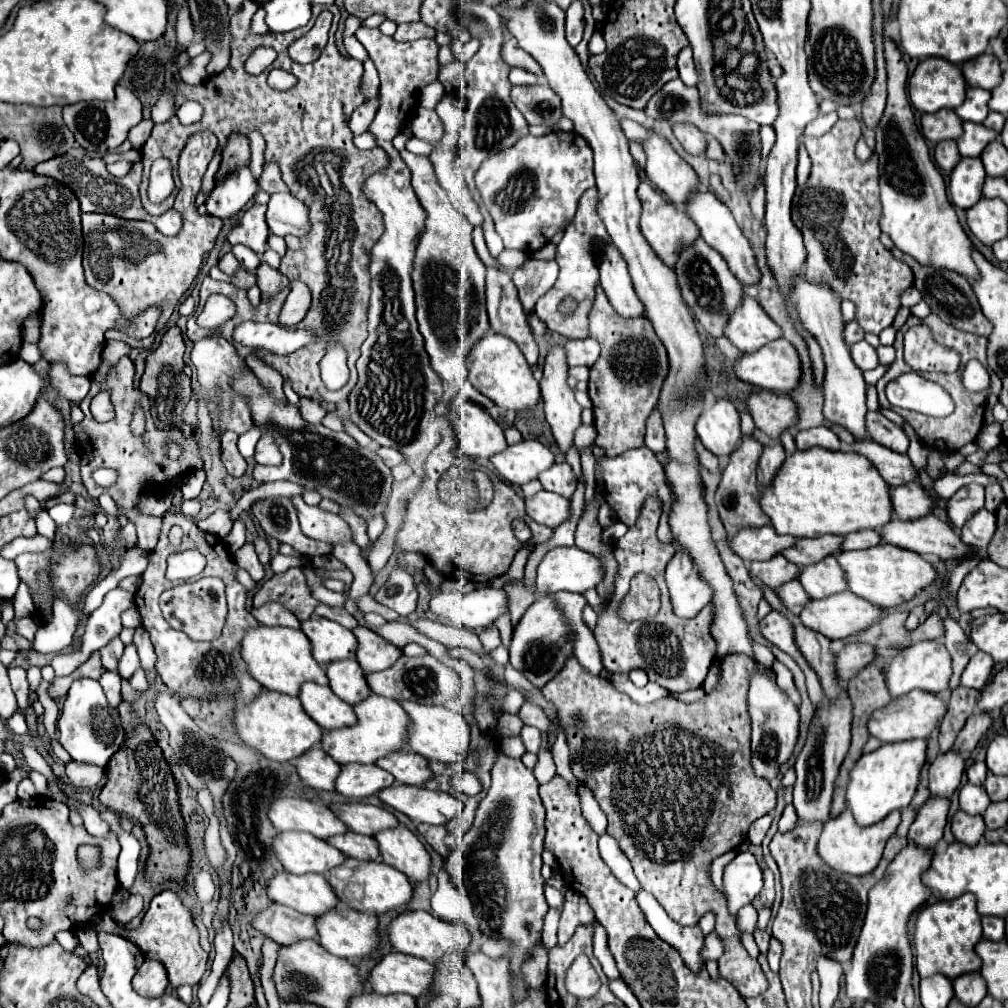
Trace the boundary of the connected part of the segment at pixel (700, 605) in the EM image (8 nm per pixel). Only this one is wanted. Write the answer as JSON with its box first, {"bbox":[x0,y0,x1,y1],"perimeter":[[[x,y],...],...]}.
{"bbox":[666,549,712,619],"perimeter":[[[678,549],[666,567],[666,585],[670,591],[672,611],[680,619],[696,617],[712,597],[712,589],[700,581],[692,559],[684,549]]]}

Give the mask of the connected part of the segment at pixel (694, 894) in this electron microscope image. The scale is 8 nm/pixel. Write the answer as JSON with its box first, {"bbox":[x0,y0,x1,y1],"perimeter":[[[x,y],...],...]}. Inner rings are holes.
{"bbox":[542,655,776,997],"perimeter":[[[570,655],[558,675],[542,687],[542,695],[554,703],[558,711],[570,749],[570,769],[574,777],[592,791],[600,809],[606,813],[608,835],[618,841],[620,849],[630,859],[642,889],[650,891],[680,925],[692,927],[702,915],[716,915],[718,937],[724,943],[724,955],[718,959],[720,975],[730,981],[742,997],[762,995],[768,983],[758,961],[748,957],[736,923],[726,909],[724,895],[714,887],[708,867],[716,857],[736,849],[746,839],[750,825],[776,807],[776,791],[764,777],[758,777],[752,767],[746,709],[748,677],[752,669],[756,669],[756,665],[746,655],[722,657],[714,691],[690,705],[672,695],[652,705],[638,705],[606,677],[584,671],[574,655]]]}

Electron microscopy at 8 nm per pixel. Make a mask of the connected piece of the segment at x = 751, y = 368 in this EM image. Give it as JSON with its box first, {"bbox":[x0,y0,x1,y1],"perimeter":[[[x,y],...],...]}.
{"bbox":[734,339,800,393],"perimeter":[[[776,339],[754,353],[744,353],[734,361],[738,379],[778,393],[788,393],[798,385],[800,359],[792,345]]]}

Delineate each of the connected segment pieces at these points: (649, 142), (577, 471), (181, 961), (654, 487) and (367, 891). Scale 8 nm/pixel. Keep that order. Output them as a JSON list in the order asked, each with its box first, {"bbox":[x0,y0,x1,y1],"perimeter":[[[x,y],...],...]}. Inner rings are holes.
[{"bbox":[640,131,698,205],"perimeter":[[[648,131],[646,141],[640,141],[640,145],[646,153],[646,177],[666,193],[672,203],[682,205],[698,185],[692,167],[672,149],[668,139],[656,131]]]},{"bbox":[566,447,582,483],"perimeter":[[[572,447],[570,451],[568,451],[568,455],[566,455],[566,463],[572,467],[572,471],[574,471],[574,475],[576,477],[577,483],[582,477],[582,468],[581,468],[581,460],[580,455],[576,453],[576,449]]]},{"bbox":[88,889,208,989],"perimeter":[[[170,889],[158,893],[152,903],[150,909],[146,911],[142,925],[138,929],[120,929],[112,917],[108,913],[102,913],[98,917],[94,917],[88,925],[94,931],[106,931],[106,933],[114,933],[114,935],[124,935],[126,939],[134,941],[144,957],[148,959],[156,959],[160,961],[166,971],[168,971],[168,979],[170,979],[170,987],[178,989],[180,985],[198,985],[202,981],[202,975],[206,971],[206,961],[208,961],[208,953],[200,947],[198,943],[198,929],[192,923],[192,915],[190,909],[182,905],[182,901],[178,899],[178,895]]]},{"bbox":[596,447,674,543],"perimeter":[[[640,447],[640,449],[632,449],[632,451],[624,453],[622,457],[614,457],[614,459],[596,457],[596,463],[598,463],[600,475],[604,479],[602,493],[605,501],[616,513],[618,521],[622,521],[628,527],[632,527],[638,521],[638,517],[640,517],[640,509],[642,509],[646,497],[658,495],[658,499],[662,501],[662,517],[660,517],[660,525],[658,525],[658,539],[664,541],[664,543],[674,543],[670,527],[668,527],[668,513],[670,513],[672,495],[670,495],[668,483],[664,481],[664,469],[660,467],[656,455],[650,449]]]},{"bbox":[334,857,412,913],"perimeter":[[[346,857],[342,863],[342,879],[336,881],[334,889],[340,895],[340,901],[362,913],[384,913],[404,905],[412,897],[412,885],[398,869],[392,869],[384,861],[358,861],[352,857]]]}]

